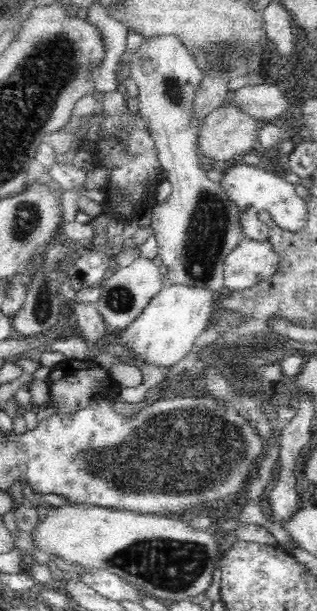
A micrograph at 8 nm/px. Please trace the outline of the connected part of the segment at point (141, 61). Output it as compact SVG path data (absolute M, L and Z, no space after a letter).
M172 35L146 37L131 55L129 68L131 68L130 77L139 86L139 113L147 126L149 136L155 142L161 168L168 171L167 179L171 182L173 190L165 203L153 204L153 218L150 225L158 243L158 256L161 257L162 264L167 266L167 274L163 277L164 285L188 285L199 290L212 289L225 293L224 263L226 257L243 238L242 210L239 205L229 200L220 182L209 180L206 171L201 168L204 155L197 150L197 143L199 143L199 129L205 119L193 118L193 107L195 107L197 89L204 77L203 71L197 66L191 50L177 36Z

